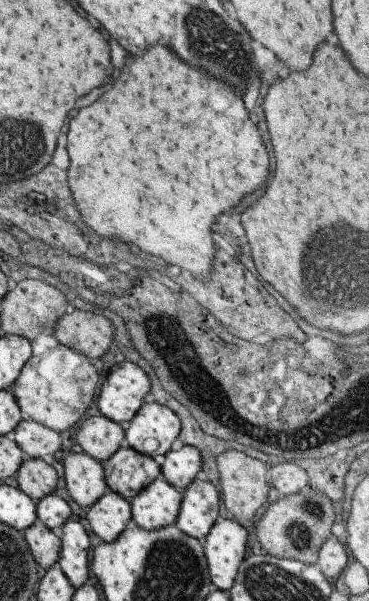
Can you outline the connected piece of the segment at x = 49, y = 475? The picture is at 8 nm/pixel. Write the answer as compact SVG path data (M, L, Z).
M26 457L16 472L16 481L18 487L38 503L54 493L58 475L44 460Z

